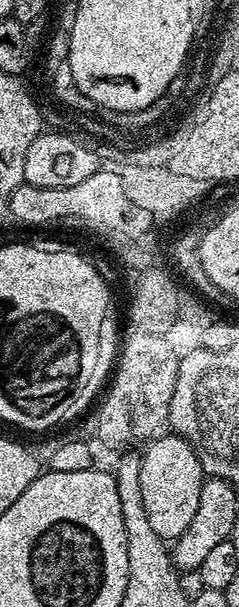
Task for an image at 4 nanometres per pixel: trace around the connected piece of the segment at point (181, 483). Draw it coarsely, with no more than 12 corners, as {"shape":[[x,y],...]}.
{"shape":[[179,436],[138,460],[142,506],[172,542],[200,498],[196,455]]}

